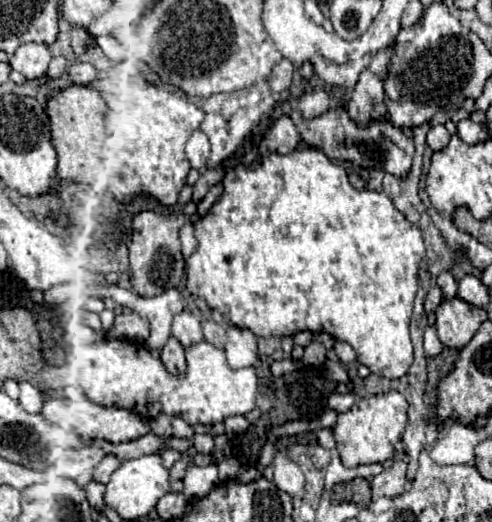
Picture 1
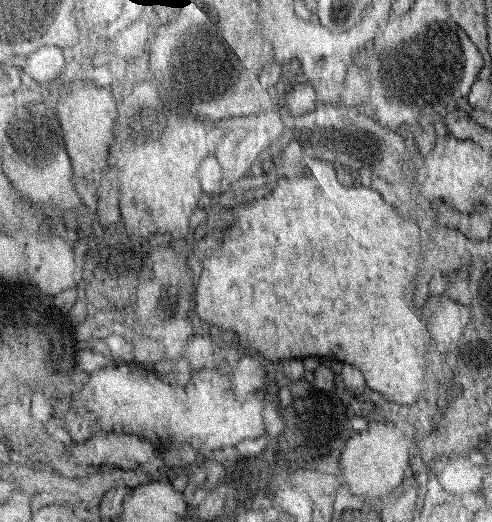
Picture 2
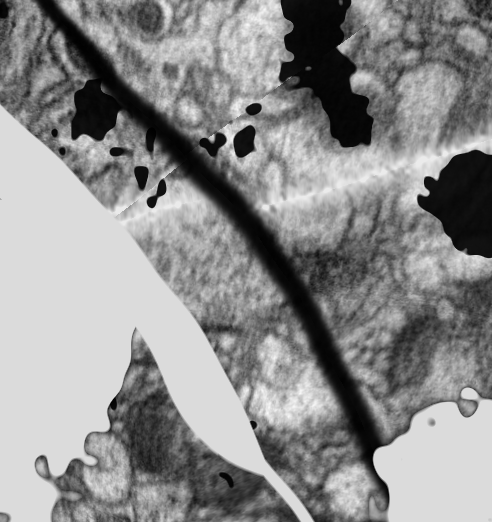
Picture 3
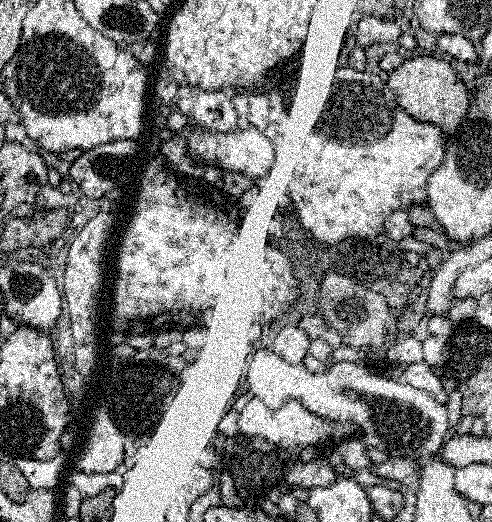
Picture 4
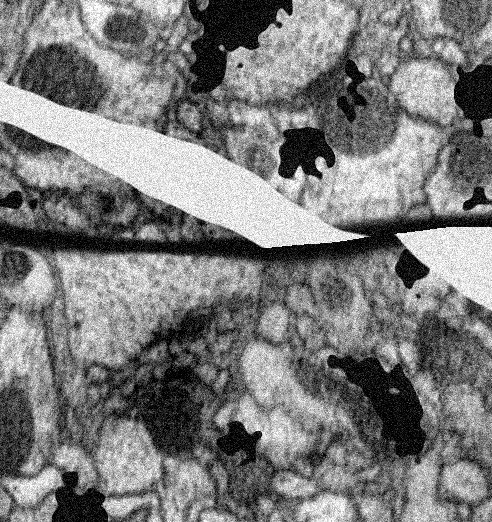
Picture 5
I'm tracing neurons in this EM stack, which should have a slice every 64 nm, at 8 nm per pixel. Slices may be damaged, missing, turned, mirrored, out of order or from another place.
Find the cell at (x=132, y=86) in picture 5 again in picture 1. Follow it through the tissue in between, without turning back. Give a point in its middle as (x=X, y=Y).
(x=438, y=64)

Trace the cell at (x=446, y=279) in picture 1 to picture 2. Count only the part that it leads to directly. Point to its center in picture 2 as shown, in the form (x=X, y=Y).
(x=436, y=286)

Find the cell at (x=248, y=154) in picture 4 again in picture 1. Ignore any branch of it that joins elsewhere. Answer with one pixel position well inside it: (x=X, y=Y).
(x=198, y=150)

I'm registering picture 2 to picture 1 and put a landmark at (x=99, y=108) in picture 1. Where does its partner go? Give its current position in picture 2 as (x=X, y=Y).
(x=110, y=113)

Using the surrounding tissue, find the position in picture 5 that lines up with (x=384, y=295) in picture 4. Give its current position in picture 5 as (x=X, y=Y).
(x=361, y=273)

